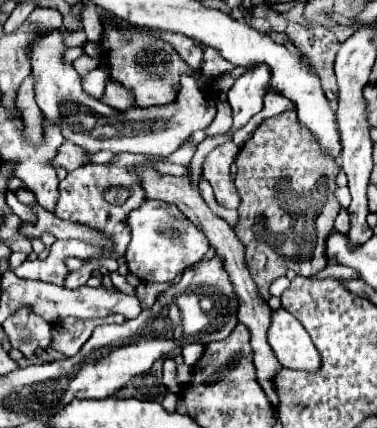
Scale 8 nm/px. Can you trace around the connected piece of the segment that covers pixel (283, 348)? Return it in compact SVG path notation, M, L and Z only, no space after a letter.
M278 309L272 313L268 343L272 345L282 367L298 371L320 369L320 355L314 343L310 341L310 335L286 309Z

